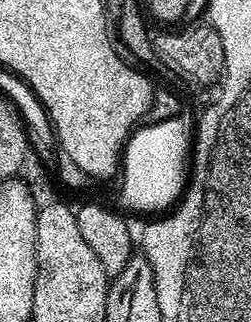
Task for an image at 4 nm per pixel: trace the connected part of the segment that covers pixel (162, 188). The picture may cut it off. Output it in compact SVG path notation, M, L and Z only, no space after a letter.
M183 109L173 118L155 123L148 122L132 132L121 160L122 210L153 215L172 208L182 198L195 135L195 117L188 111Z

